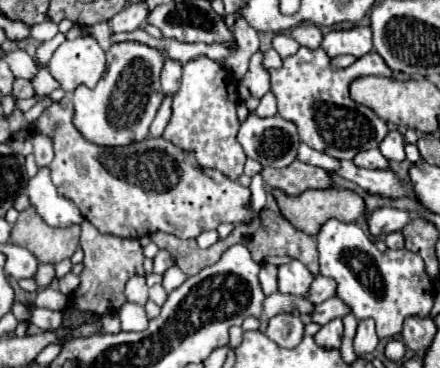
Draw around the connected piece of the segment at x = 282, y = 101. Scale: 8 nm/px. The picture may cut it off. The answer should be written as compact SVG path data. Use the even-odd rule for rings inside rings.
M300 47L294 55L282 59L280 69L268 69L268 73L272 85L270 91L278 101L278 115L296 125L300 141L336 159L354 159L356 151L378 147L388 133L386 121L382 121L380 117L358 115L358 105L348 97L350 81L360 75L382 75L402 81L408 79L408 75L404 73L390 71L384 59L380 59L380 55L376 55L374 51L358 59L350 67L336 71L330 67L330 57L322 47L316 51Z

